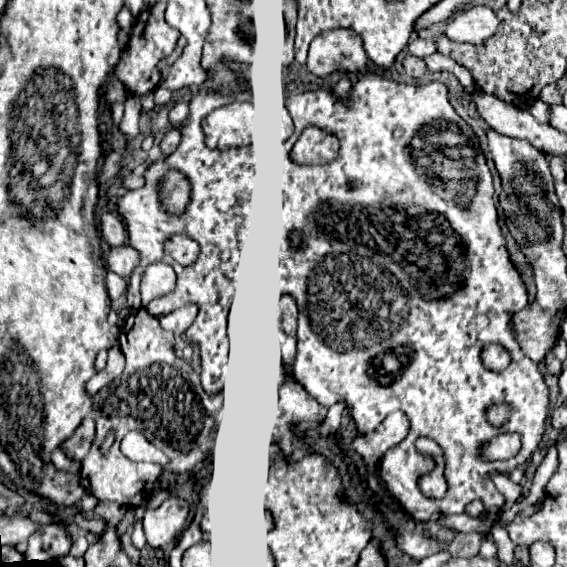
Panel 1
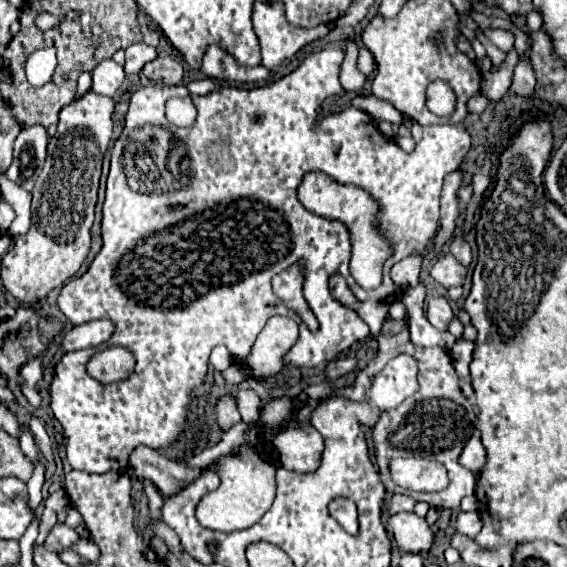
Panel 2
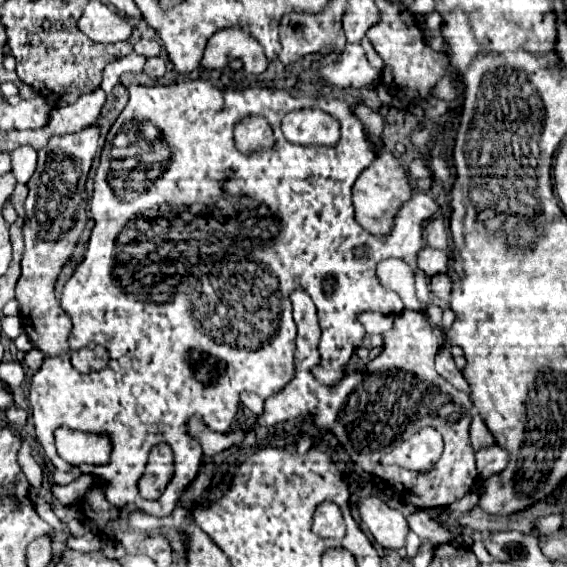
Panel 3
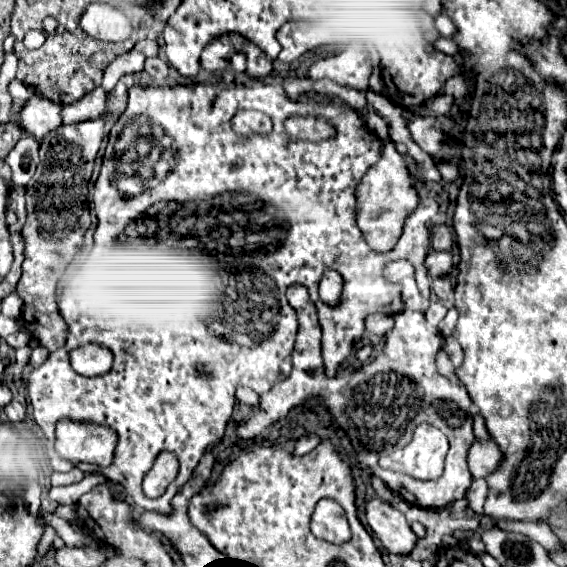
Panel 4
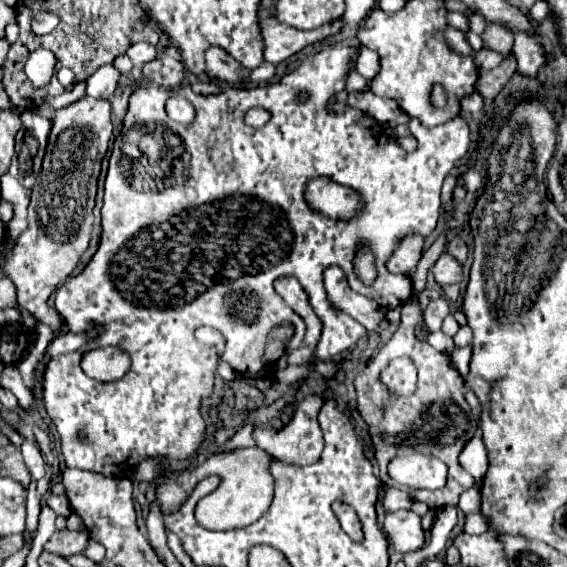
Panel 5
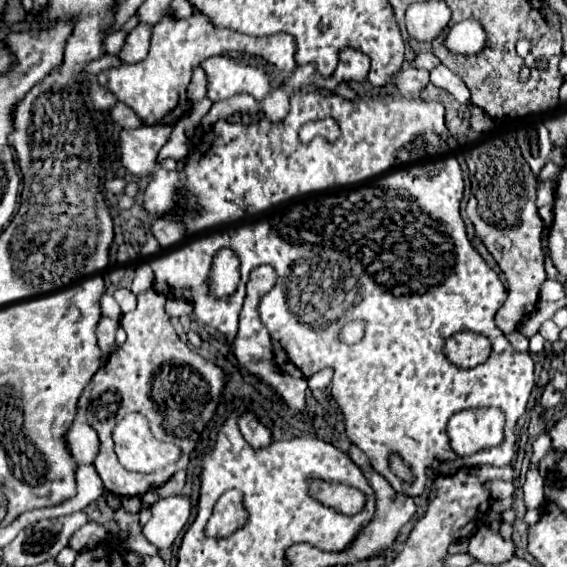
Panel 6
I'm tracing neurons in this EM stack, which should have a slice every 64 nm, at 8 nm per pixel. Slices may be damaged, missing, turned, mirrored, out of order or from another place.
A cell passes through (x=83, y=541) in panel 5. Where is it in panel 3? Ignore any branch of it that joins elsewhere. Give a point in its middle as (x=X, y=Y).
(x=83, y=565)

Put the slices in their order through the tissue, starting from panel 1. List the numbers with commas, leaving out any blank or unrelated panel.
1, 3, 4, 6, 5, 2

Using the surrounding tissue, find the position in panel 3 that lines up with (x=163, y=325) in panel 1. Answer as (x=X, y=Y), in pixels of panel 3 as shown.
(x=390, y=325)

